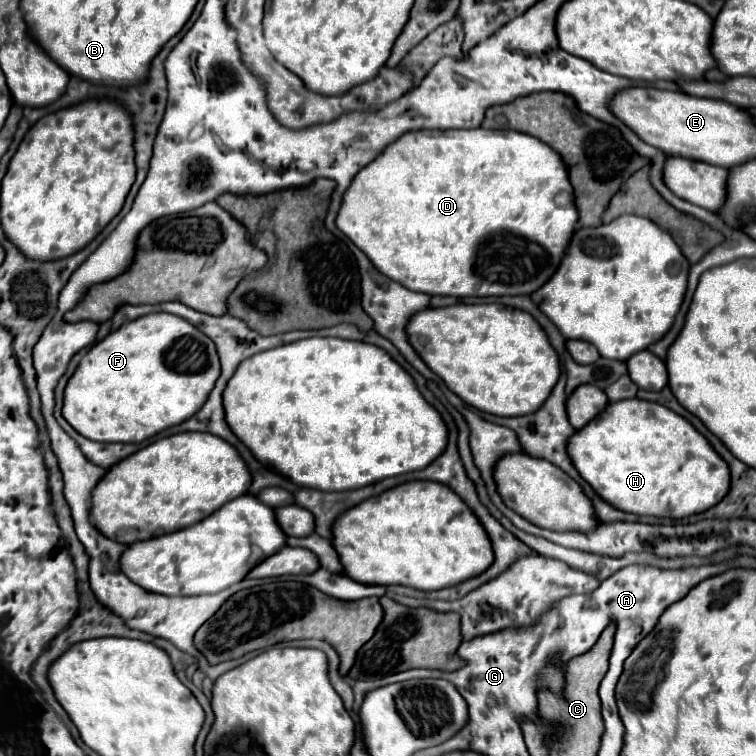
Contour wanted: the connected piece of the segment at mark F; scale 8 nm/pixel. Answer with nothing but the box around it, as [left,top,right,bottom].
[62,312,220,442]

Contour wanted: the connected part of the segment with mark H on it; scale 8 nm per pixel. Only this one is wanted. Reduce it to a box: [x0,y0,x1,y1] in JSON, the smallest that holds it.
[568,398,730,518]

